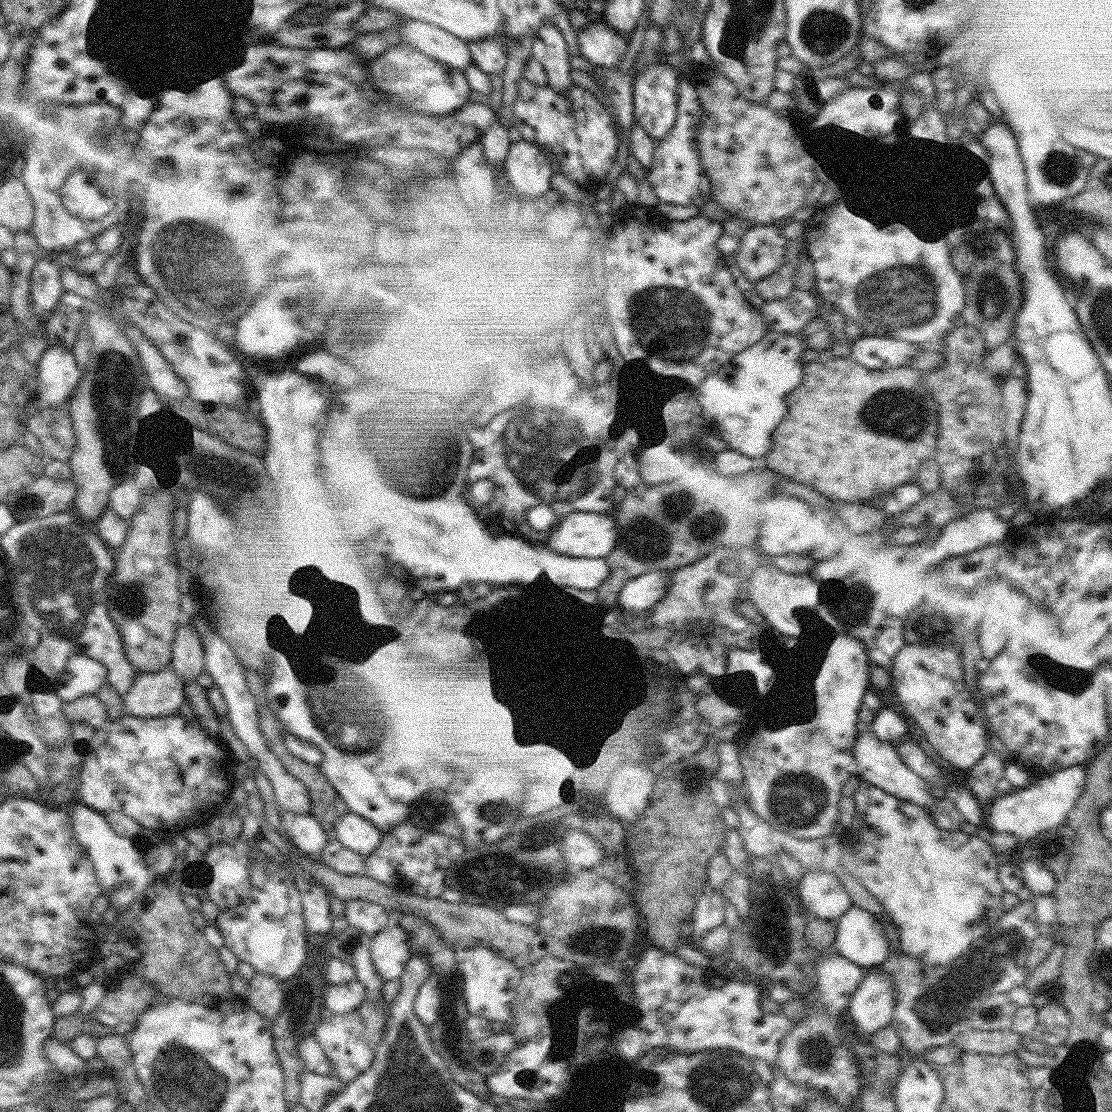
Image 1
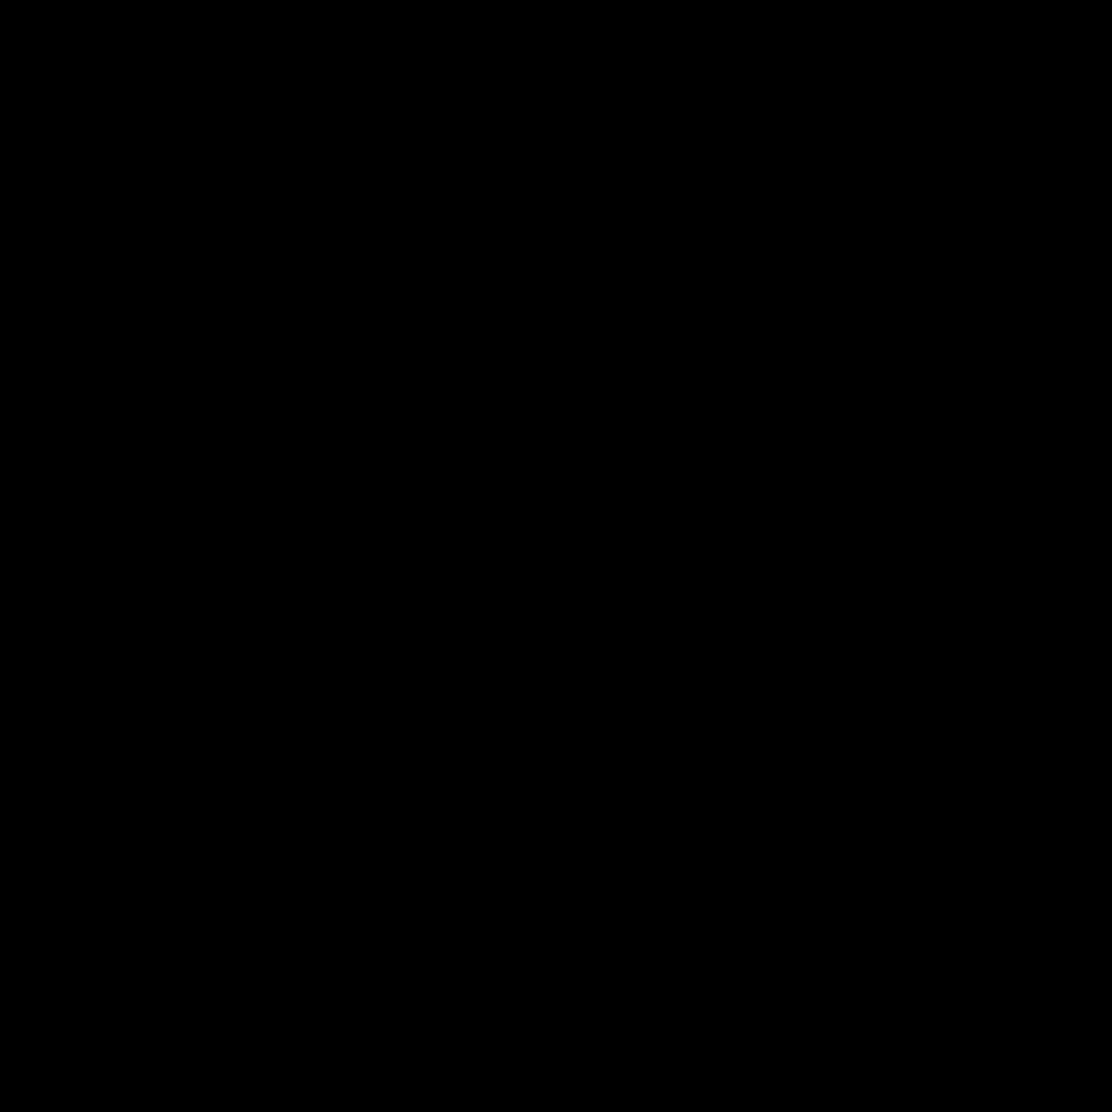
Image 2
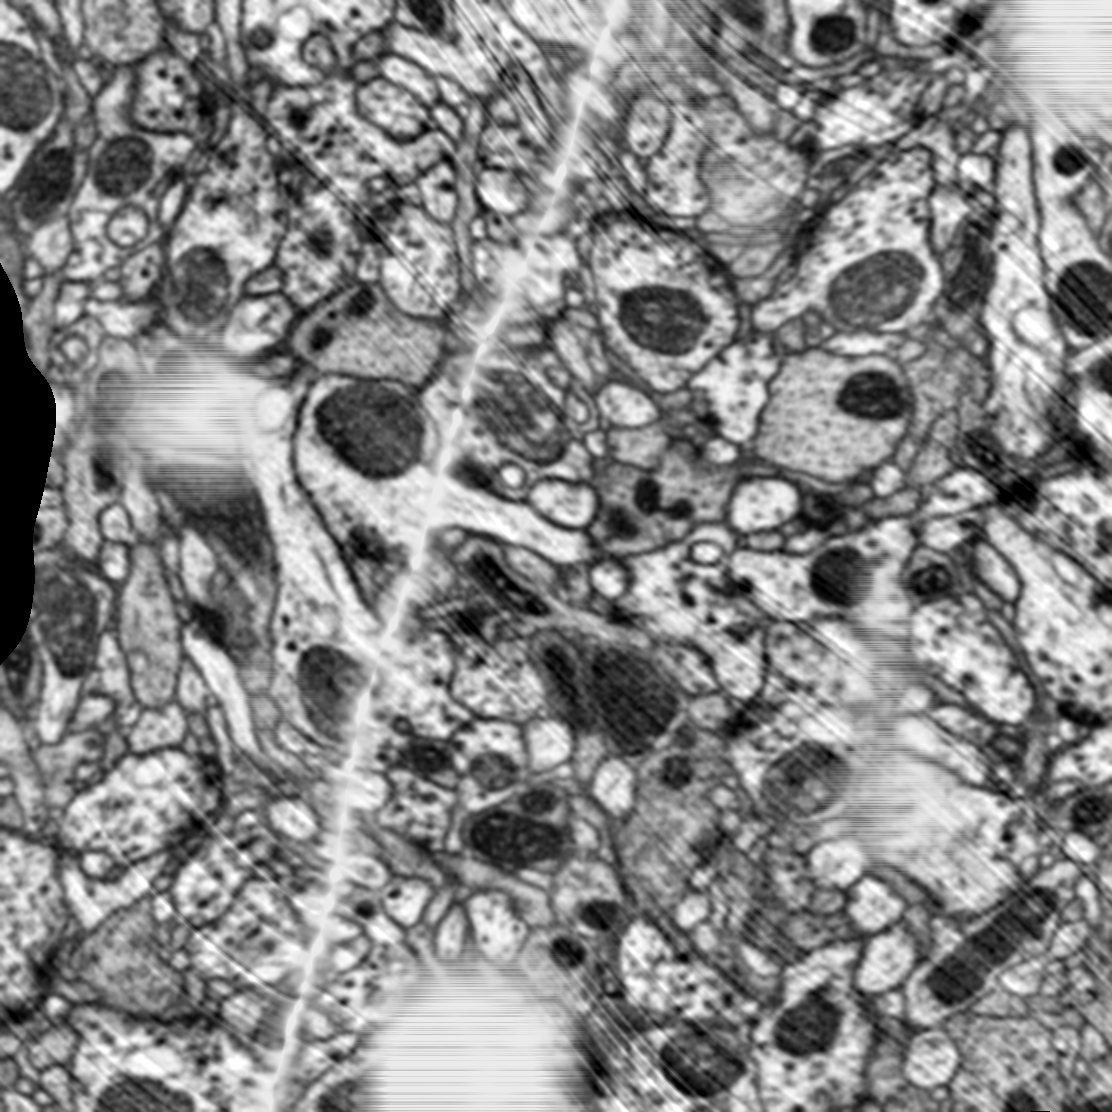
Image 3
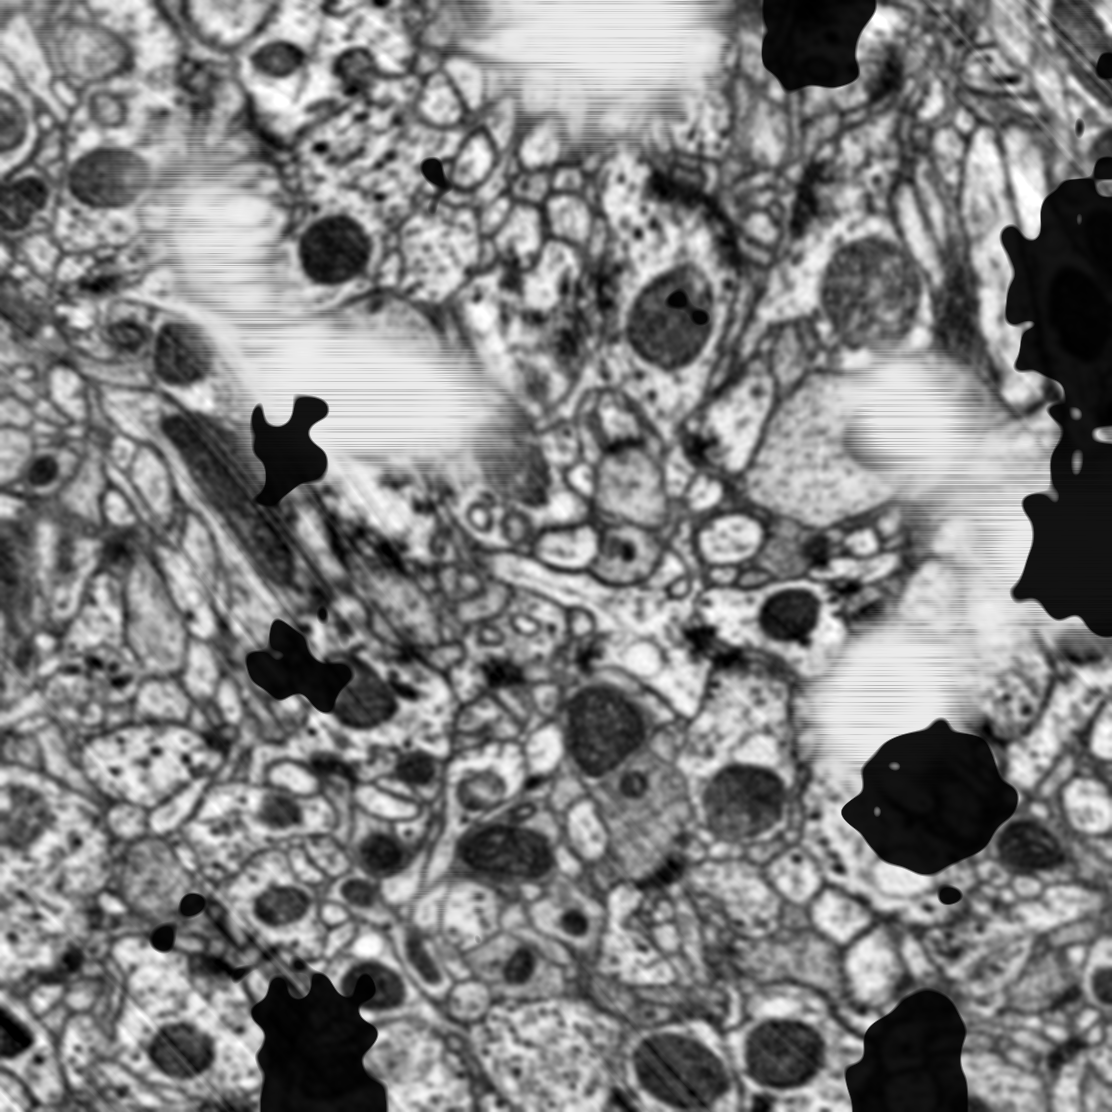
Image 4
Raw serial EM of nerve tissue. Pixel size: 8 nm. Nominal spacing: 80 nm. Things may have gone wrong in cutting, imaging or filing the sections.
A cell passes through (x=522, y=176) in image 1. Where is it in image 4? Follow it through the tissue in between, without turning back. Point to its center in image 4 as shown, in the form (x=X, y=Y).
(x=543, y=143)

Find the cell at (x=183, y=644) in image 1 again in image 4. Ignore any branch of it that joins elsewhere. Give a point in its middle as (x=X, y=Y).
(x=203, y=667)

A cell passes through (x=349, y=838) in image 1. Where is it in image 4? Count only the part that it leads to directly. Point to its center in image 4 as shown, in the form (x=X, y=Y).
(x=389, y=807)

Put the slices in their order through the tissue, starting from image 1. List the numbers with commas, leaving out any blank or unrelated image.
1, 3, 4

